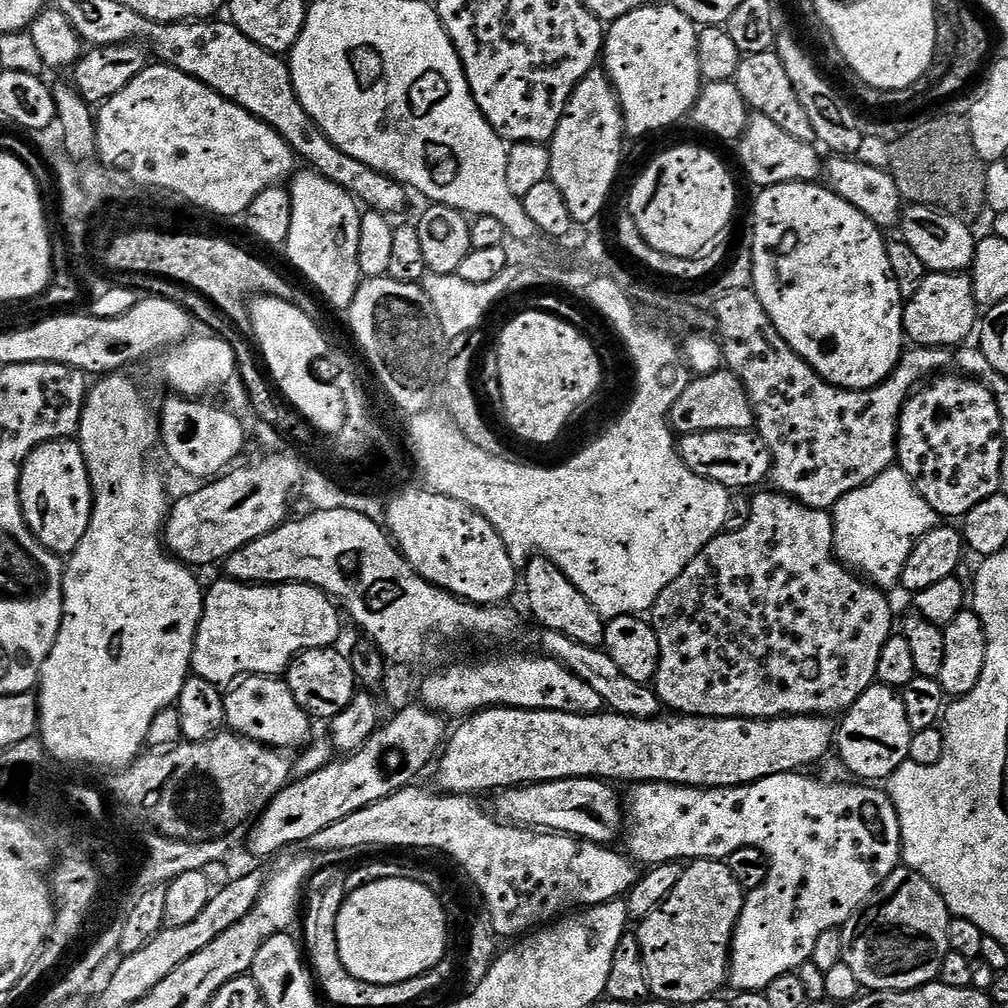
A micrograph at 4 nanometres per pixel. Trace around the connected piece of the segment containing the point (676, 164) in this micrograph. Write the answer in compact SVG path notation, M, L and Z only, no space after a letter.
M688 144L685 148L672 148L649 162L648 169L637 178L628 196L626 210L634 218L637 233L653 253L661 252L679 260L690 260L701 255L707 244L714 243L727 230L736 212L736 184L727 166L710 149Z

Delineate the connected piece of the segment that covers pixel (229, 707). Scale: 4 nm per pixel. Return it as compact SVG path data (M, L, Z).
M249 676L241 679L232 690L224 697L226 724L236 735L265 744L267 748L281 750L296 750L299 744L307 742L313 721L302 710L302 706L298 706L294 694L283 679L275 676Z

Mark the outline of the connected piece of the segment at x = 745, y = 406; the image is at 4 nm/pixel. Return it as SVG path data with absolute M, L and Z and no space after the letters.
M727 370L705 372L689 379L686 390L674 402L670 413L670 427L673 433L689 436L695 432L730 430L746 432L753 427L752 403L742 382Z

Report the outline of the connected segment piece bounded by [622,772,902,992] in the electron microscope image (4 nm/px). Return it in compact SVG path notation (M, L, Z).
M783 772L770 778L755 780L753 784L738 784L735 788L690 788L687 784L642 784L633 783L626 792L626 831L622 836L622 844L627 855L637 865L655 866L673 862L691 862L693 860L727 861L734 850L757 848L768 855L768 877L762 887L747 893L744 897L742 914L736 923L732 935L732 951L728 965L728 984L736 992L763 992L774 982L774 978L791 976L799 973L803 964L809 963L817 955L818 945L832 934L832 931L843 929L875 897L876 891L882 887L884 880L890 878L895 868L901 867L902 853L900 850L900 819L896 807L887 791L876 786L865 786L860 782L852 784L823 784L820 780L811 780L808 774L800 772Z

